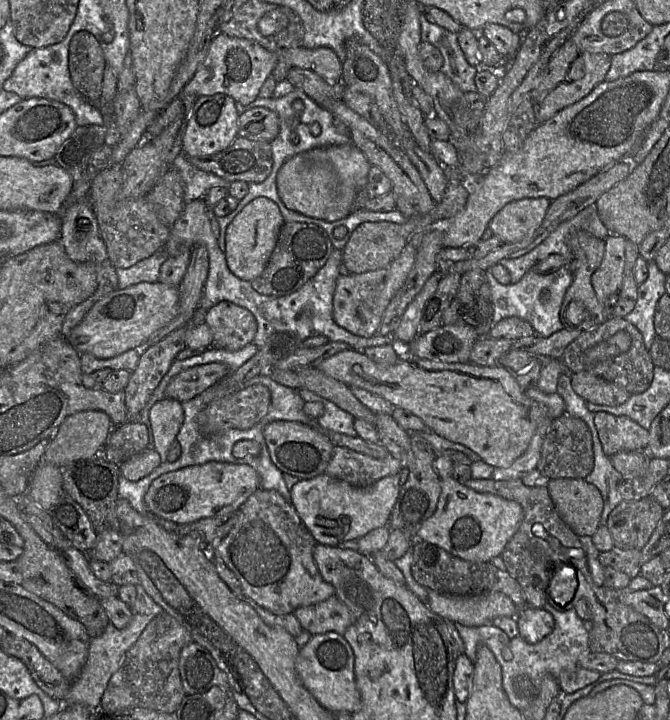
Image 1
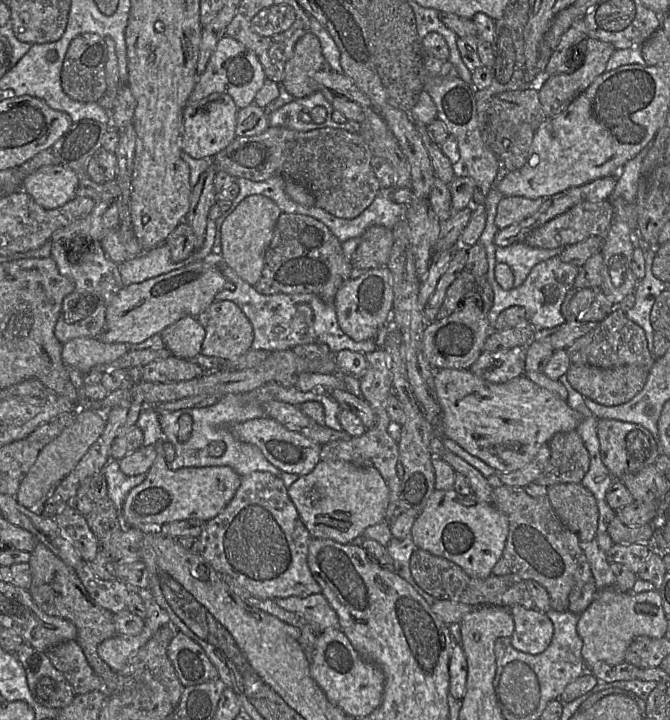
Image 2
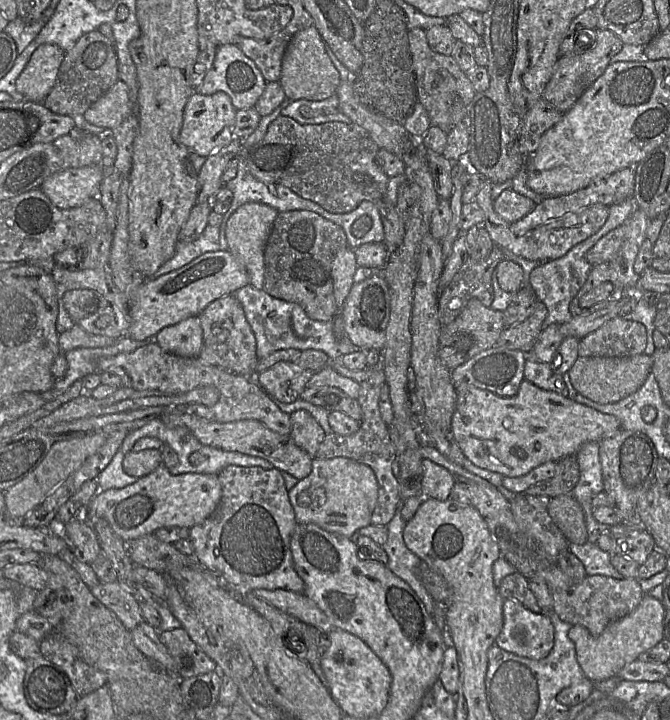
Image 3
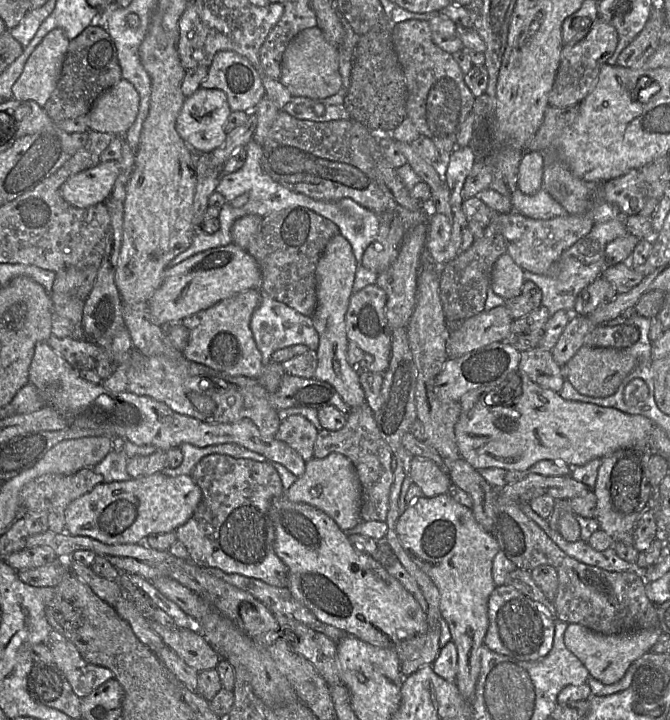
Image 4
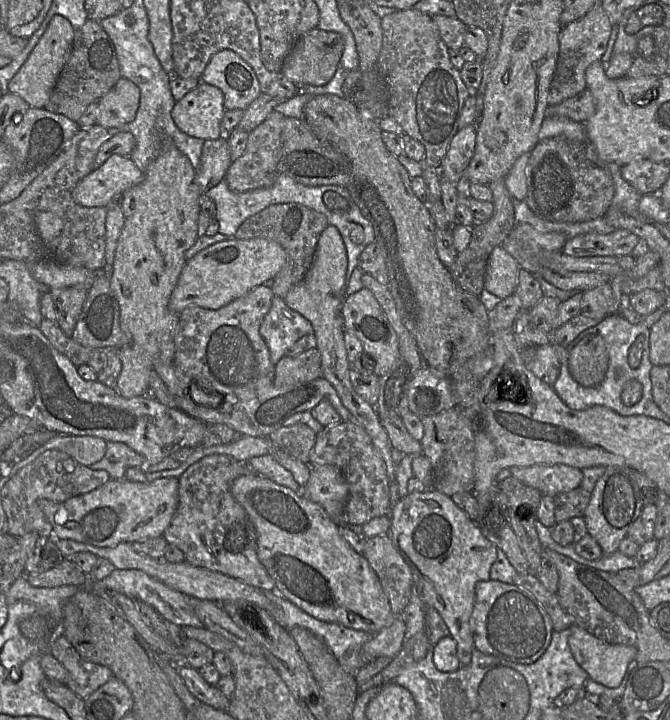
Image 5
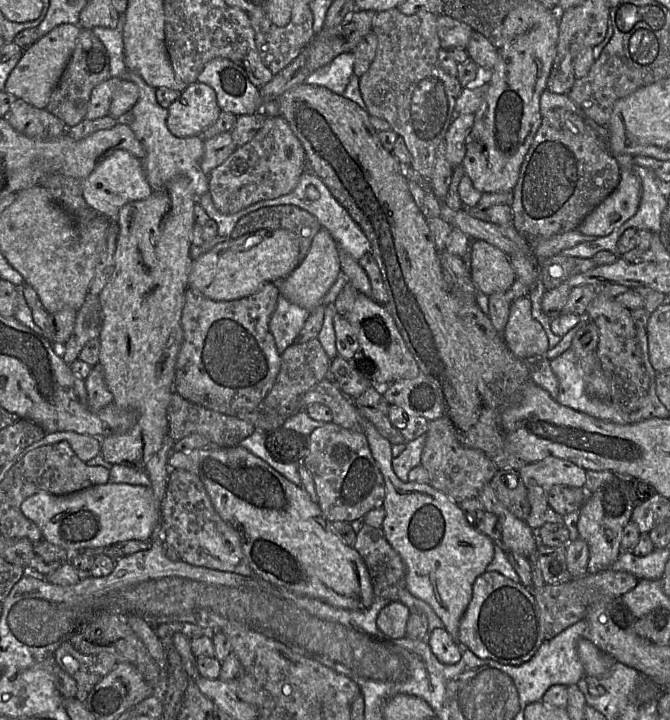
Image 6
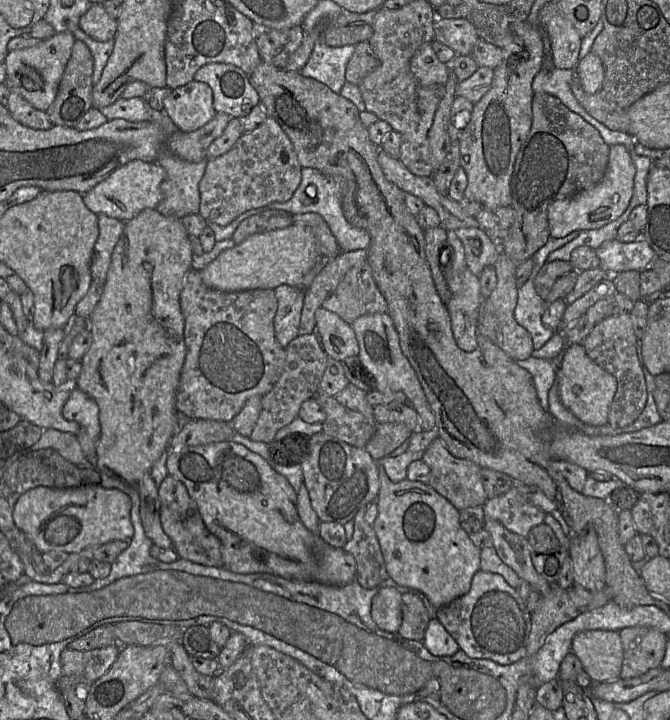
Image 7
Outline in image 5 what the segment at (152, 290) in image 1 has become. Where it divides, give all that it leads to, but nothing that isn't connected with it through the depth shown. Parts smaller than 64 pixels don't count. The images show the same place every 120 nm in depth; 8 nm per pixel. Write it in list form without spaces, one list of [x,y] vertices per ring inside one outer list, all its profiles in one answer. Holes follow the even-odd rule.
[[[230,238],[215,243],[186,262],[170,295],[168,307],[179,315],[189,306],[220,309],[257,286],[269,283],[280,272],[285,262],[284,249],[275,241],[266,238]]]

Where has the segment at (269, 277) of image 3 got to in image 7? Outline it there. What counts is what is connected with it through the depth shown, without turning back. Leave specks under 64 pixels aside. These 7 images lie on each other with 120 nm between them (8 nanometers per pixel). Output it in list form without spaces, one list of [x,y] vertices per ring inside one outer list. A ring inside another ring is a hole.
[[[271,209],[244,219],[234,231],[232,240],[239,244],[253,234],[285,228],[291,224],[292,214]]]

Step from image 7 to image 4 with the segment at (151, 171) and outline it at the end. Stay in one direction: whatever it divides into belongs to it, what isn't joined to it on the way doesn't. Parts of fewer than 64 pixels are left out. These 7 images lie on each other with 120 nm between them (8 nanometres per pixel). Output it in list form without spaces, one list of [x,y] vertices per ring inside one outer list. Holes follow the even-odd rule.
[[[118,161],[100,162],[68,178],[60,187],[61,197],[75,208],[104,203],[120,173]]]

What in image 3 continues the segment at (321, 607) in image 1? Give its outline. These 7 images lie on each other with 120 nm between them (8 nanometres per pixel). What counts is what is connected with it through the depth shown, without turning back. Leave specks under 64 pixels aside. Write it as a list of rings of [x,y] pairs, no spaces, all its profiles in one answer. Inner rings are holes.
[[[263,588],[254,589],[251,592],[282,612],[313,625],[323,632],[330,633],[334,629],[325,613],[304,593]]]

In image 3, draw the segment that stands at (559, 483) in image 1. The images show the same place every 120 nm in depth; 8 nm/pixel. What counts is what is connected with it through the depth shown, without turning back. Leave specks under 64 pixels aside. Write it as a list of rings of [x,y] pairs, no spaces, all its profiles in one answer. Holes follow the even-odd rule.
[[[572,494],[551,498],[547,511],[569,543],[582,545],[588,542],[584,512]]]

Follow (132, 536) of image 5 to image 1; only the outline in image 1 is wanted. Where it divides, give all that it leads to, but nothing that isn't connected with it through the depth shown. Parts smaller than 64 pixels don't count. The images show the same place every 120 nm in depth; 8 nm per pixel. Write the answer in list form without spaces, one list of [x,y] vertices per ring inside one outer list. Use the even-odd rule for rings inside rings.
[[[172,398],[157,401],[149,412],[153,433],[153,446],[160,455],[161,463],[167,461],[169,448],[184,421],[182,403]],[[209,461],[159,476],[150,484],[144,496],[144,503],[150,515],[156,515],[180,525],[187,525],[202,518],[211,518],[237,511],[258,488],[260,488],[259,476],[253,467],[247,464]]]

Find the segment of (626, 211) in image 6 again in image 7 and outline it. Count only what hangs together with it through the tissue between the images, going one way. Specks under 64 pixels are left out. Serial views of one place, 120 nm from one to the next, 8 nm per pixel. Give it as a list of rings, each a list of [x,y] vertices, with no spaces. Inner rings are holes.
[[[622,144],[610,146],[606,172],[597,185],[571,198],[555,201],[549,206],[550,237],[563,238],[574,231],[599,229],[616,220],[625,212],[631,201],[635,174],[636,168],[627,148]]]

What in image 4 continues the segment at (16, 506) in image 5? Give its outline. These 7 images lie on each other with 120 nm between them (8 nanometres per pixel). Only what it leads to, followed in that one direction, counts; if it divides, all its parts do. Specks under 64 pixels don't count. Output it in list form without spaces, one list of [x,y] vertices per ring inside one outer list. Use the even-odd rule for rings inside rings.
[[[82,468],[69,475],[44,474],[27,483],[20,491],[20,514],[21,511],[47,510],[48,530],[55,533],[65,532],[65,511],[68,505],[102,482],[103,476],[94,472],[92,468]]]

